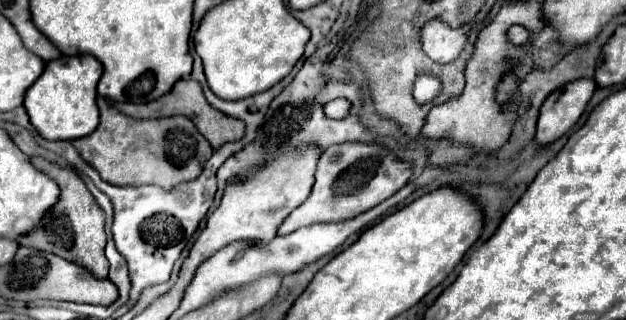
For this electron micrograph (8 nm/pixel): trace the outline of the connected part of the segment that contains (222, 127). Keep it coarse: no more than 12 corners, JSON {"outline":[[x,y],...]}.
{"outline":[[178,80],[148,104],[116,104],[132,118],[184,114],[212,150],[244,136],[244,122],[214,110],[200,84]]}

